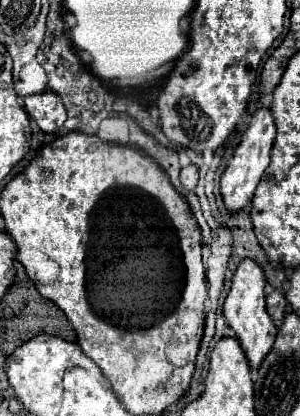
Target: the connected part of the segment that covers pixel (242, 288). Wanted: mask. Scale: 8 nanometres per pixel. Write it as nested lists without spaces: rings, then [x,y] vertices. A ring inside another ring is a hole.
[[[244,259],[232,279],[232,287],[230,293],[224,301],[224,319],[226,323],[234,329],[236,339],[244,351],[244,355],[248,357],[248,365],[252,369],[258,369],[258,365],[264,361],[264,357],[268,355],[268,351],[274,345],[276,339],[276,325],[270,319],[270,315],[266,313],[266,297],[264,297],[264,287],[266,287],[266,279],[262,269],[252,261],[252,259]]]

